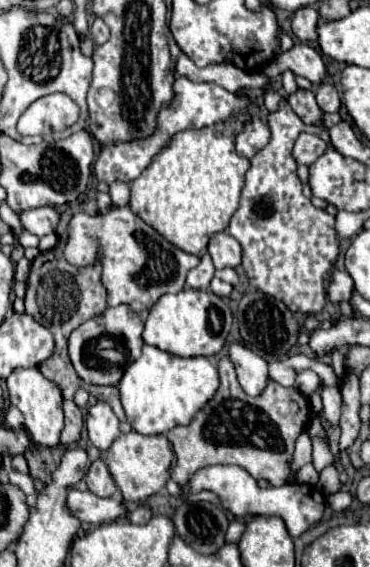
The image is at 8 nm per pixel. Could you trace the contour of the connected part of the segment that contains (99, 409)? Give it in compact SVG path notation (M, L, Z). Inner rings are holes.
M98 401L88 409L86 429L92 445L98 447L100 451L106 451L120 435L120 421L108 403Z

